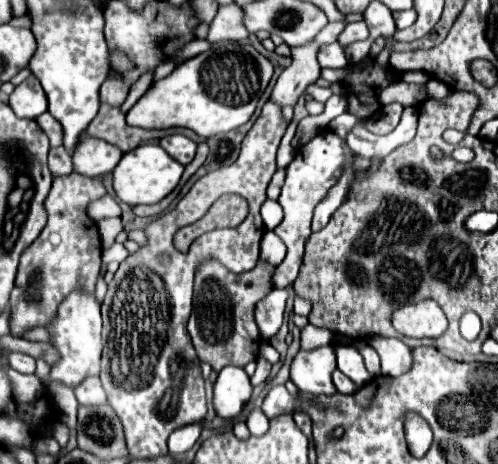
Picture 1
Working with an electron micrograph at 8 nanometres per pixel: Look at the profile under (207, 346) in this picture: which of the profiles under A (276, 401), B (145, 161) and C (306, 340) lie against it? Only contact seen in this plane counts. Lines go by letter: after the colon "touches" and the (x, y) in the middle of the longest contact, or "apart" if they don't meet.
A: apart
B: apart
C: apart

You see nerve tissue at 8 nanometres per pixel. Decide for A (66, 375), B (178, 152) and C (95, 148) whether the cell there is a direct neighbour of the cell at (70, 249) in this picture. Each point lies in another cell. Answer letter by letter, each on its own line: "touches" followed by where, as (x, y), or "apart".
A: touches (64, 299)
B: apart
C: touches (86, 175)

